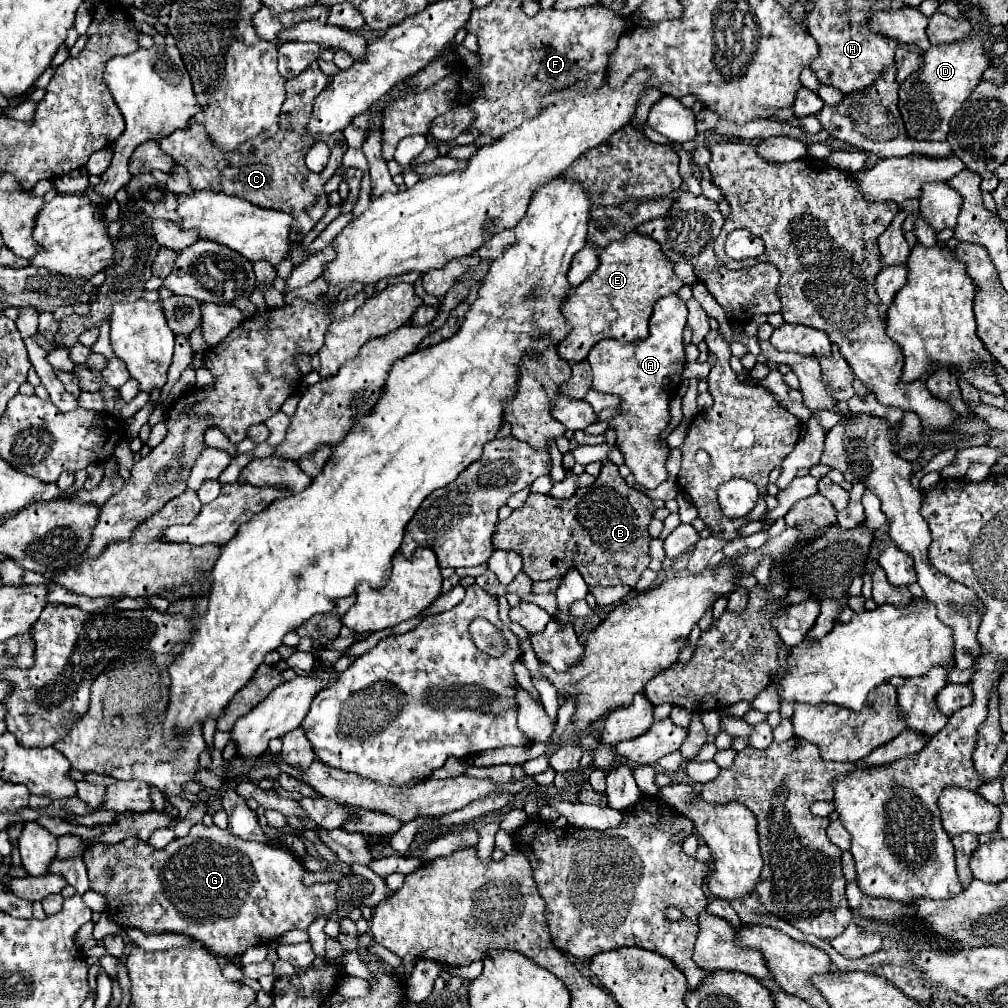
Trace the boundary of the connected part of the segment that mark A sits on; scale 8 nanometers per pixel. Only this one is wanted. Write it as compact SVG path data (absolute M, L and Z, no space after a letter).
M674 293L666 295L654 305L648 339L624 345L616 339L602 339L588 355L588 363L594 375L594 389L622 397L622 415L612 417L610 427L614 427L618 433L616 443L624 455L624 463L628 465L634 479L646 489L656 489L662 481L668 479L666 461L670 457L670 447L660 445L660 435L670 423L668 405L678 391L680 375L686 365L682 341L686 315L686 303Z

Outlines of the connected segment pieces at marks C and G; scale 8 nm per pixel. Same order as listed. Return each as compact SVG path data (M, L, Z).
M314 61L304 73L286 81L286 103L283 103L280 111L279 129L276 135L262 133L252 141L246 141L244 145L240 145L240 149L234 149L232 153L220 153L220 149L216 149L216 145L208 141L208 133L204 133L204 125L192 119L188 129L180 129L170 137L160 139L158 141L160 149L172 155L176 163L188 169L188 177L194 191L210 189L218 193L228 193L242 197L258 207L290 213L294 217L294 229L290 233L290 239L302 241L328 211L330 205L326 201L324 185L338 171L338 167L342 165L342 157L348 149L344 133L336 131L332 133L332 137L326 137L326 143L330 145L332 151L330 165L322 173L312 173L304 163L306 153L318 141L318 137L312 137L306 131L308 117L313 109L316 95L320 95L324 89L326 89L326 75L322 73L320 65Z
M198 823L190 829L190 833L186 837L174 839L172 843L168 843L164 849L152 849L148 843L138 841L134 837L116 843L116 845L96 845L92 849L88 849L84 853L84 863L86 863L86 871L90 877L90 889L96 893L102 893L106 897L106 911L110 915L110 919L124 927L124 929L140 929L142 933L182 933L182 935L190 935L200 939L204 945L208 945L210 951L214 951L216 955L240 955L244 953L248 947L252 945L268 945L270 941L274 941L276 937L284 935L286 931L292 929L302 929L306 931L310 927L310 923L314 923L320 915L334 915L338 909L338 901L336 901L336 883L316 883L312 887L304 887L302 885L302 875L304 869L300 867L300 863L294 859L294 855L282 847L276 845L268 845L268 843L258 843L258 841L244 841L240 837L234 837L228 829L218 829L216 825L206 827L204 823Z

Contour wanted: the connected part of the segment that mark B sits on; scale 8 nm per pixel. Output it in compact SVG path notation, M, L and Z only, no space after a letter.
M608 463L602 467L602 473L594 485L578 489L576 495L570 499L554 499L554 497L530 493L522 509L516 509L508 519L498 523L496 527L498 533L494 535L492 543L494 543L494 549L518 551L524 557L524 573L532 581L548 581L554 577L562 577L568 569L576 567L588 585L634 587L650 563L648 523L654 511L656 507L652 499L628 487L626 481L620 477L618 467L614 463Z

